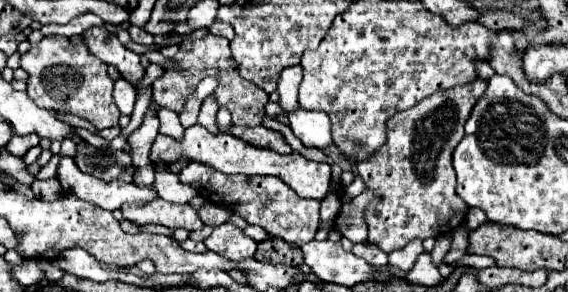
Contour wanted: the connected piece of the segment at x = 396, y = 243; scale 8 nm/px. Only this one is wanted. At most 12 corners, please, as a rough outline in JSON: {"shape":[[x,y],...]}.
{"shape":[[487,89],[433,93],[357,161],[391,253],[463,225],[451,153]]}

